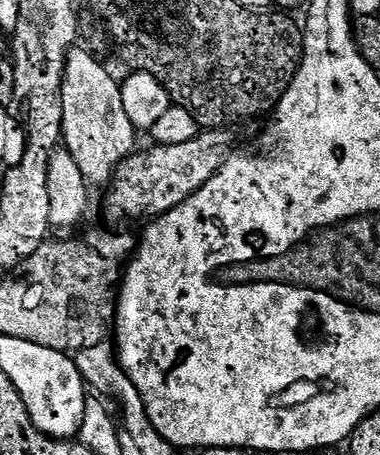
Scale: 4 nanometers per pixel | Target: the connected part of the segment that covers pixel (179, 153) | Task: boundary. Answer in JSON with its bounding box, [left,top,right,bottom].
[103,129,235,225]

